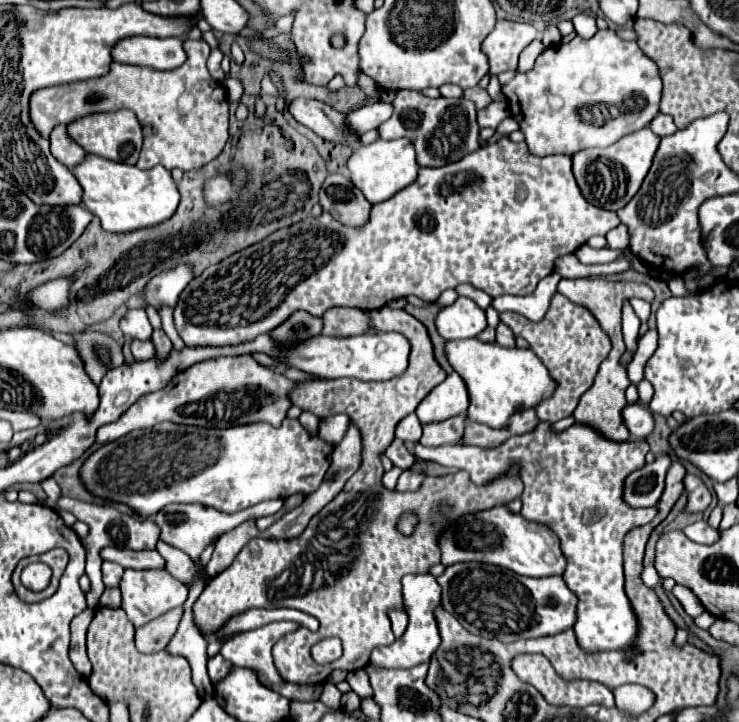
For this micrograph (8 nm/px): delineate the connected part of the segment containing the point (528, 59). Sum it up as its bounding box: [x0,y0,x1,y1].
[517,39,545,71]

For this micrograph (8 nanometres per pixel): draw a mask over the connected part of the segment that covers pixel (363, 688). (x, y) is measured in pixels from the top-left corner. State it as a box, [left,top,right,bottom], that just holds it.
[346,669,373,699]

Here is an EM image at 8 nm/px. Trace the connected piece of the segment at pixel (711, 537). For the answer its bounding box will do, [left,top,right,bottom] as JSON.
[683,519,719,545]

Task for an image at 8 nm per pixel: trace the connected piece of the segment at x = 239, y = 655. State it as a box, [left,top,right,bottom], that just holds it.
[222,621,321,701]

